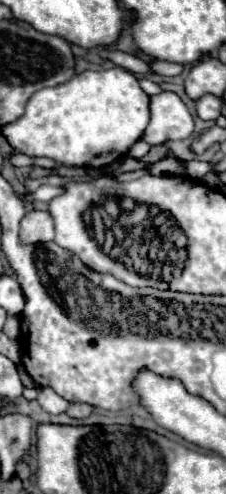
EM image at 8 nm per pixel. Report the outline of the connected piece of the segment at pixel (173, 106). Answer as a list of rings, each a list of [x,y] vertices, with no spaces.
[[[161,91],[149,97],[151,121],[143,135],[149,145],[163,145],[169,139],[187,139],[193,133],[193,117],[185,103],[173,91]]]

